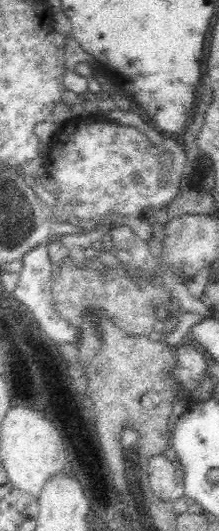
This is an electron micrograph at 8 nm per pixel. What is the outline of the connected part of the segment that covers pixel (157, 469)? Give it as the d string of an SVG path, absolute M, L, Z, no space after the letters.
M163 453L153 456L148 464L148 479L155 497L164 502L172 502L179 491L175 481L176 467Z

